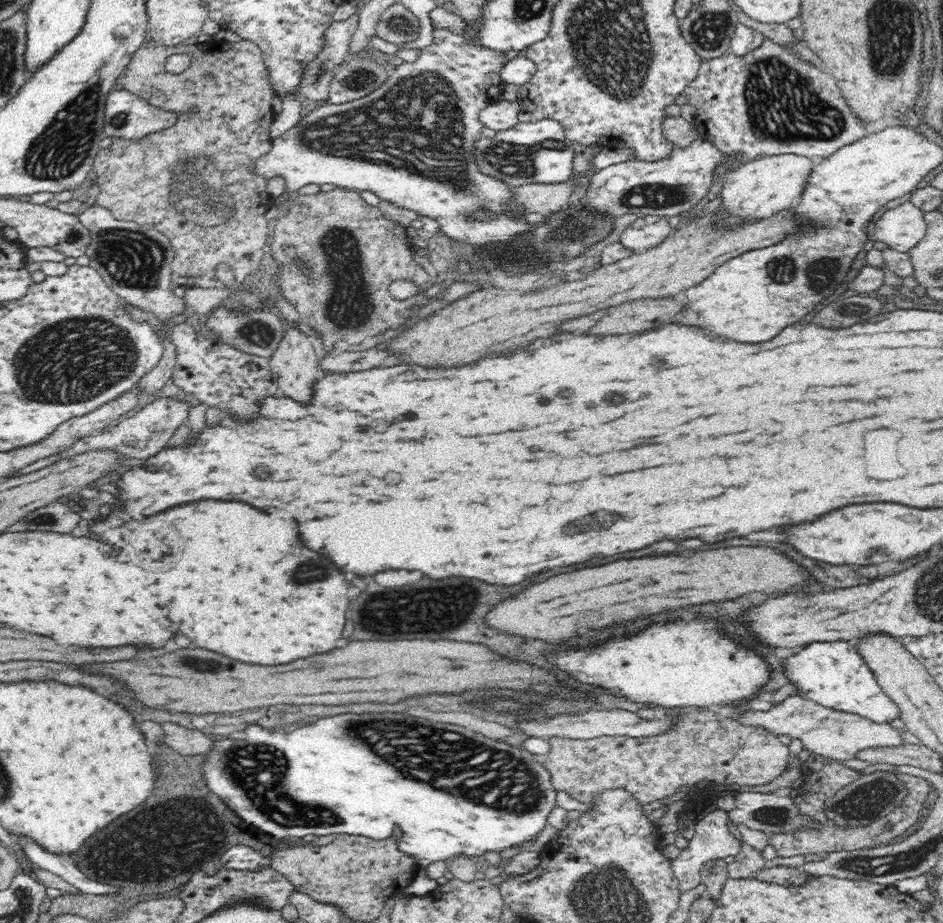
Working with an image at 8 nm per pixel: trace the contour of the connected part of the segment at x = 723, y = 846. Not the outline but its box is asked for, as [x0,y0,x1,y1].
[671,810,739,894]

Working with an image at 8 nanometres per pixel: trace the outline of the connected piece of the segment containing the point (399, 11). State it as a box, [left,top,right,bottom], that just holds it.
[375,2,418,44]

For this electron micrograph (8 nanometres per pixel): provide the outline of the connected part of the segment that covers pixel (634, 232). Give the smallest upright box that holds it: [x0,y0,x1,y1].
[618,215,671,252]

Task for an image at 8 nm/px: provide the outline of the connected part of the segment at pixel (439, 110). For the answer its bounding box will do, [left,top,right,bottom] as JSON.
[249,28,530,248]

